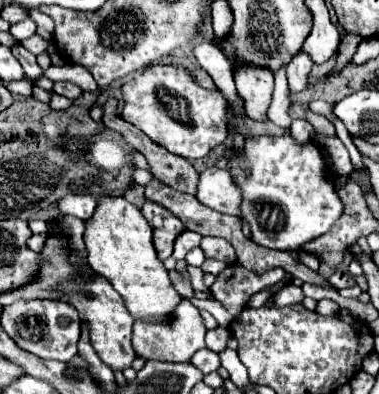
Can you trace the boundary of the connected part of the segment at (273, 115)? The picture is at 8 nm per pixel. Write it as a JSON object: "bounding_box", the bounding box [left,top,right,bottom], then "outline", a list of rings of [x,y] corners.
{"bounding_box":[267,66,292,128],"outline":[[[281,66],[275,72],[275,92],[273,92],[273,102],[267,108],[267,118],[273,124],[286,128],[291,125],[292,118],[287,112],[287,80],[285,80],[285,66]]]}

